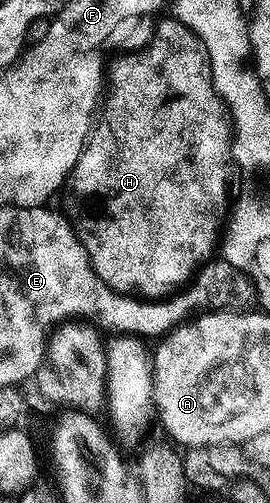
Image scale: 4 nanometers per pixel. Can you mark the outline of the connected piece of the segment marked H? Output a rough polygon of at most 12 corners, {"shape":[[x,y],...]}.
{"shape":[[160,18],[110,60],[66,218],[122,295],[216,254],[233,124]]}

